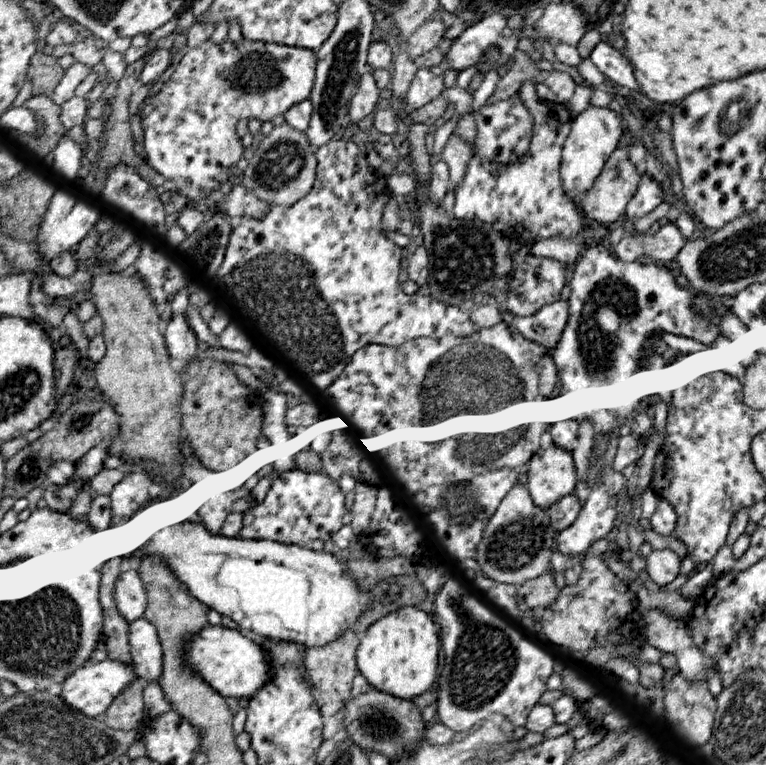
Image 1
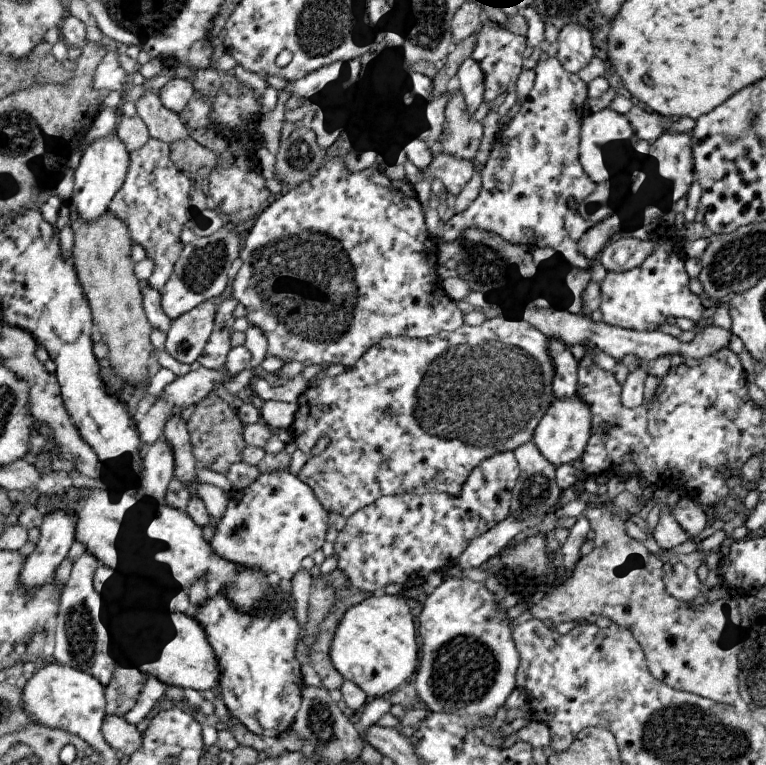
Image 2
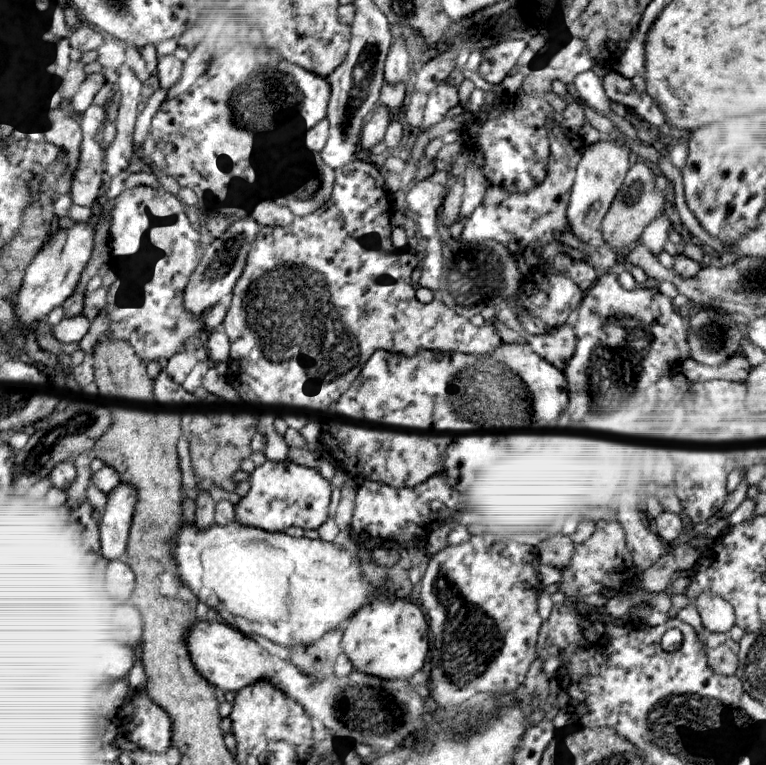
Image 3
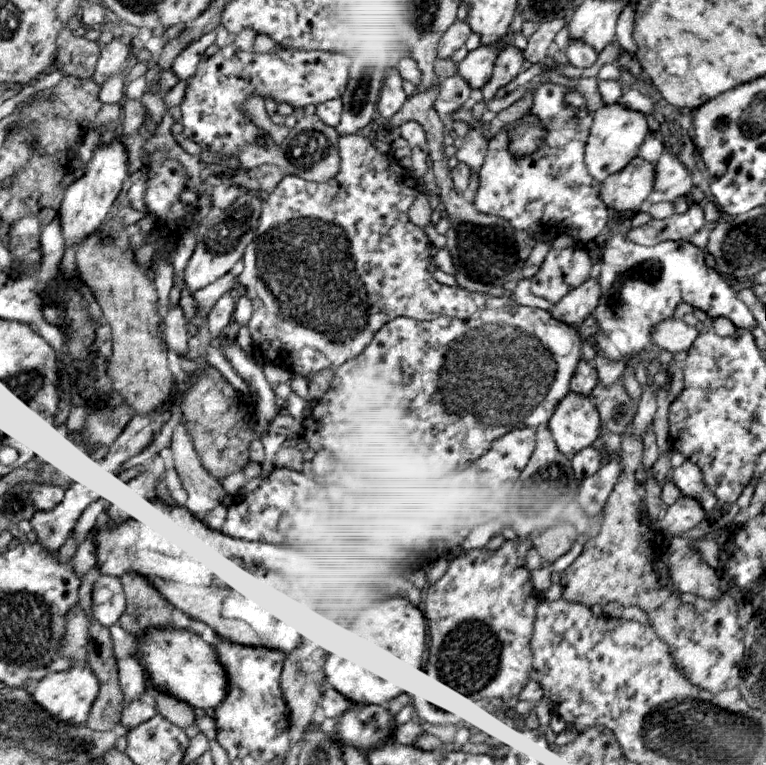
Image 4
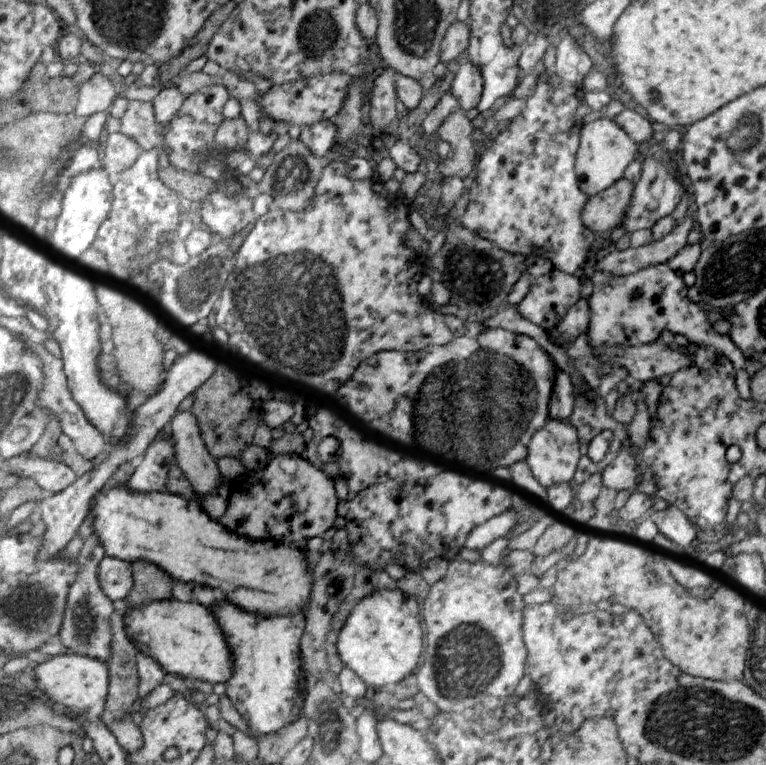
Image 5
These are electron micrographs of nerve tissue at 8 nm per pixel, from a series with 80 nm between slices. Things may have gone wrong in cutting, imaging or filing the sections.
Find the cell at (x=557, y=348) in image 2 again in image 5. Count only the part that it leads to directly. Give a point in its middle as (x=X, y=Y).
(x=560, y=404)

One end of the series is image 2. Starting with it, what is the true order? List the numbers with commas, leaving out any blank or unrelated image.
2, 5, 4, 1, 3

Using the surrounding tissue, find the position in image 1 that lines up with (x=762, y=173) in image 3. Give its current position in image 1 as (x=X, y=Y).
(x=752, y=143)

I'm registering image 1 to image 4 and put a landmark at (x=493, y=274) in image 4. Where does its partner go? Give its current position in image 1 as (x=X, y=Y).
(x=472, y=284)

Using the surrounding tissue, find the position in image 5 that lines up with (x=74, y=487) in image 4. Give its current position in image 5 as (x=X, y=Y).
(x=85, y=467)

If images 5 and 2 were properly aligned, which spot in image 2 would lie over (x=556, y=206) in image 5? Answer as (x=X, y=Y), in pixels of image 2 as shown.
(x=560, y=198)

